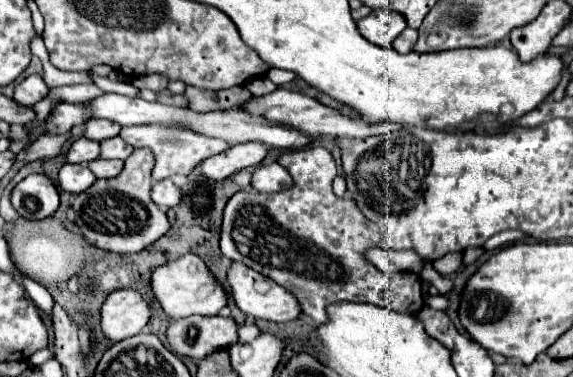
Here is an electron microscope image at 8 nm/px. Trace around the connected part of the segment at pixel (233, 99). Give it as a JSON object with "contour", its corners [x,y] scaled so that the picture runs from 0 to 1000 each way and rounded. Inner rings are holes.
{"contour":[[[426,225],[394,236],[394,241],[353,241],[342,231],[325,231],[321,252],[328,263],[328,289],[342,300],[398,294],[398,289],[422,284],[429,268],[440,263],[440,247]]]}

